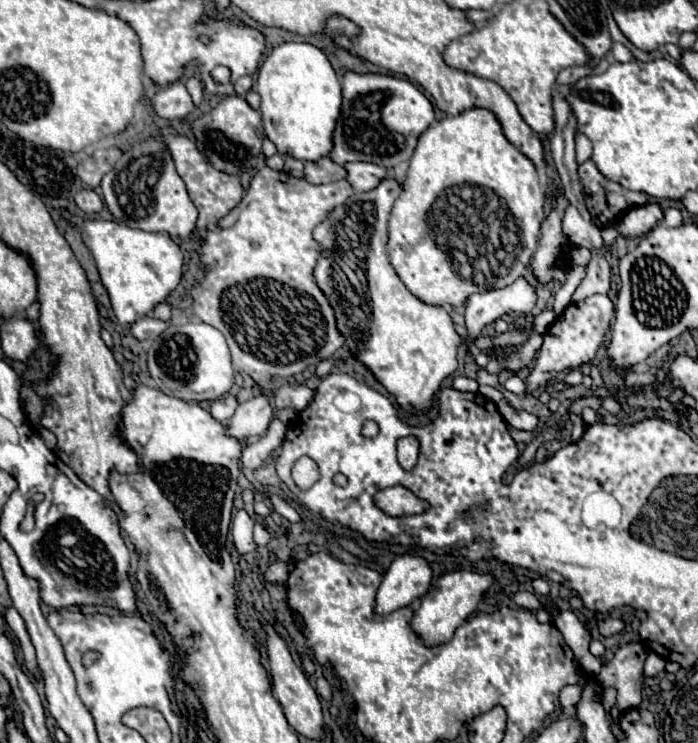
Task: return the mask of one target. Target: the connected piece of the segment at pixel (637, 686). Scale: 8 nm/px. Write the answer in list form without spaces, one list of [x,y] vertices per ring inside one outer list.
[[[629,642],[621,646],[615,656],[603,664],[597,680],[603,686],[617,688],[617,708],[621,712],[637,708],[641,704],[641,686],[645,682],[643,664],[649,650],[641,642]]]

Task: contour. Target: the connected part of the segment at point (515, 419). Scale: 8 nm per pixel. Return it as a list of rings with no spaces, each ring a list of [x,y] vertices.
[[[501,402],[501,406],[499,406],[499,410],[501,410],[501,414],[503,414],[503,418],[513,426],[513,428],[519,428],[519,430],[527,430],[527,432],[533,432],[533,430],[537,430],[537,424],[539,424],[539,418],[535,416],[535,414],[531,414],[531,412],[525,412],[525,410],[515,410],[515,408],[511,408],[509,404],[505,404],[505,402]]]

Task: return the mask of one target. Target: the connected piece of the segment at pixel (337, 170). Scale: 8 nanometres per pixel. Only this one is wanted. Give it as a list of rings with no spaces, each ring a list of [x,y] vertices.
[[[323,158],[319,162],[303,162],[303,164],[305,164],[303,180],[311,184],[329,184],[329,182],[337,182],[345,178],[343,166],[331,162],[329,158]]]

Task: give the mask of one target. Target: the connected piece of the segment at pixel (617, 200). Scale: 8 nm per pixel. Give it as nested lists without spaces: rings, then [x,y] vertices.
[[[593,160],[579,164],[577,174],[581,180],[587,210],[597,228],[619,222],[619,218],[633,206],[651,202],[651,196],[647,196],[645,192],[633,192],[623,188],[621,184],[615,184],[613,180],[607,180],[595,168]]]

